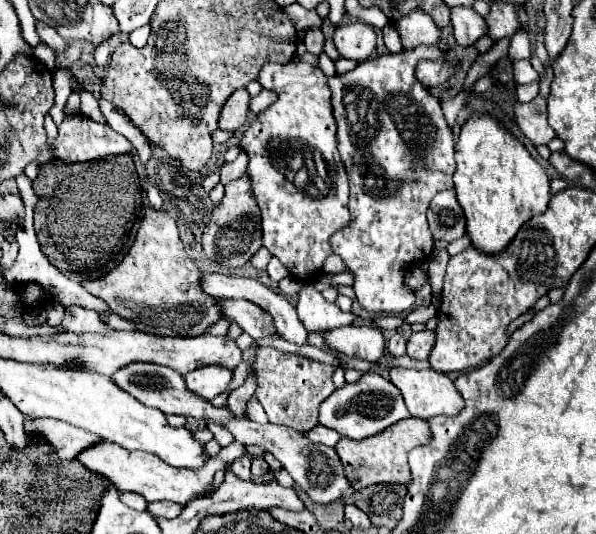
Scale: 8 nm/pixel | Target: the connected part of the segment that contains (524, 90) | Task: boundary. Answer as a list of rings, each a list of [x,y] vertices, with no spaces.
[[[534,81],[534,83],[528,83],[528,85],[518,85],[518,89],[516,89],[518,101],[522,101],[522,103],[526,103],[526,101],[532,101],[532,99],[534,99],[538,93],[540,93],[538,81]]]

